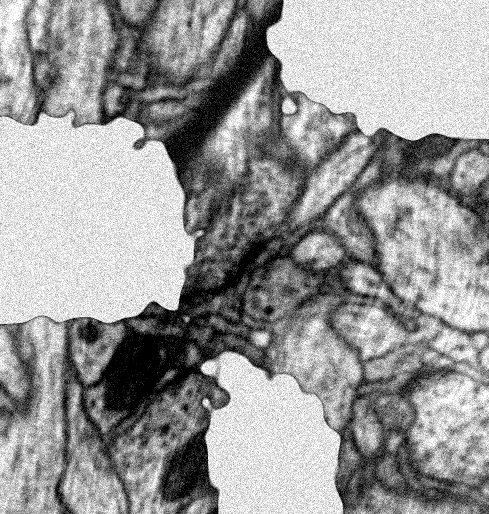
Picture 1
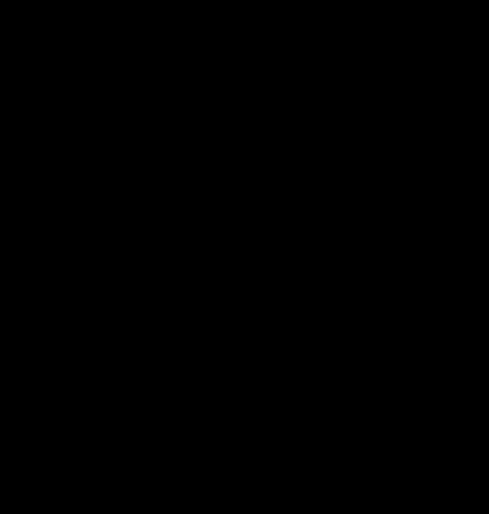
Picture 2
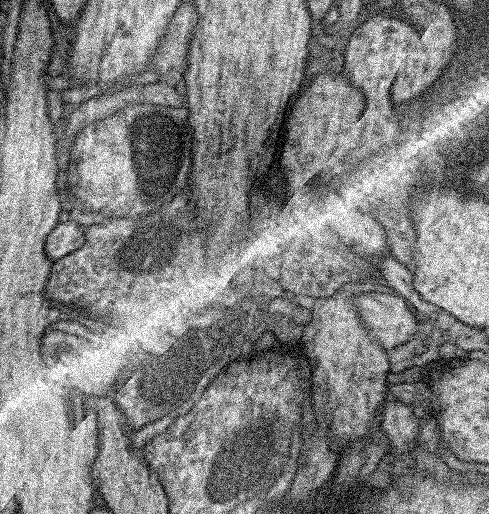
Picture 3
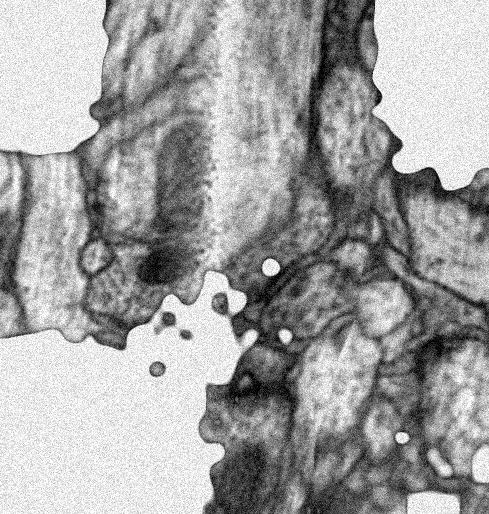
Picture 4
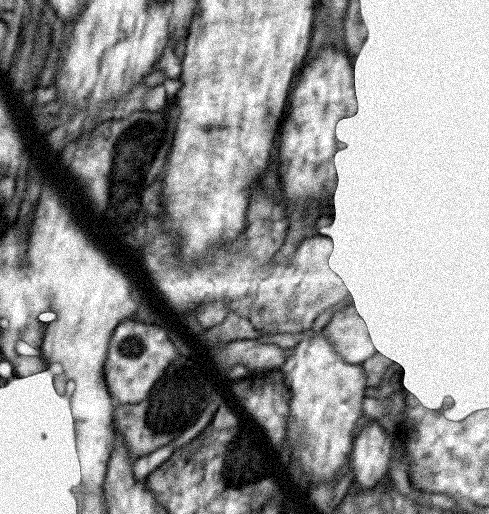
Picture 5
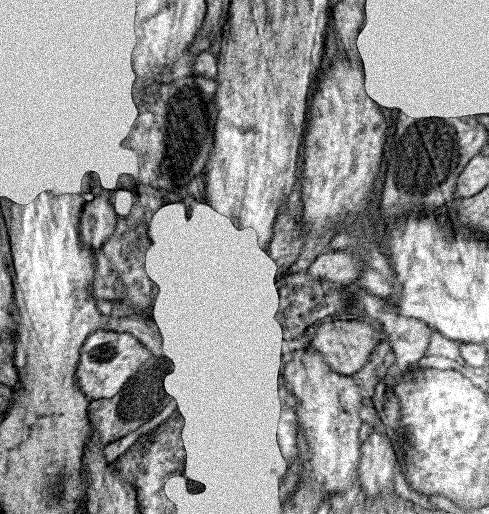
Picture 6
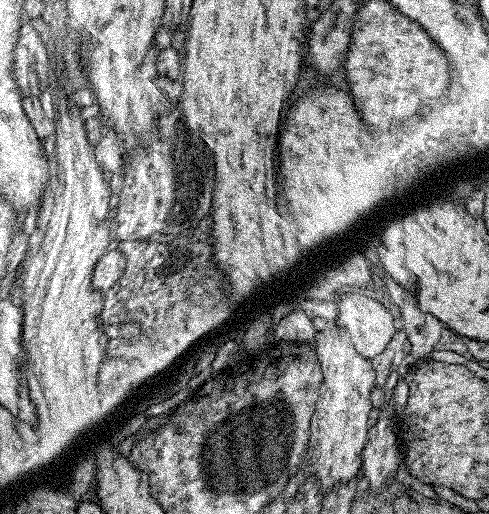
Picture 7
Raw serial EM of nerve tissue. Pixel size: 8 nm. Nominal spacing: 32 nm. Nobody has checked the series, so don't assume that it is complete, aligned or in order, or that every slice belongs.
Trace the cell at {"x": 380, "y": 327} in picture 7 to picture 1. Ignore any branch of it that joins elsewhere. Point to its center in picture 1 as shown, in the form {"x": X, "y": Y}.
{"x": 373, "y": 331}

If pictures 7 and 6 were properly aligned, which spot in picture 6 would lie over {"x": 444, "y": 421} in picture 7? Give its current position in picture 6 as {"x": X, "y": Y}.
{"x": 442, "y": 431}

